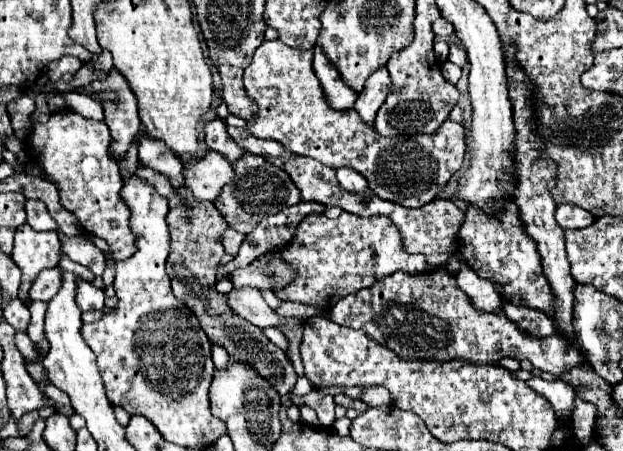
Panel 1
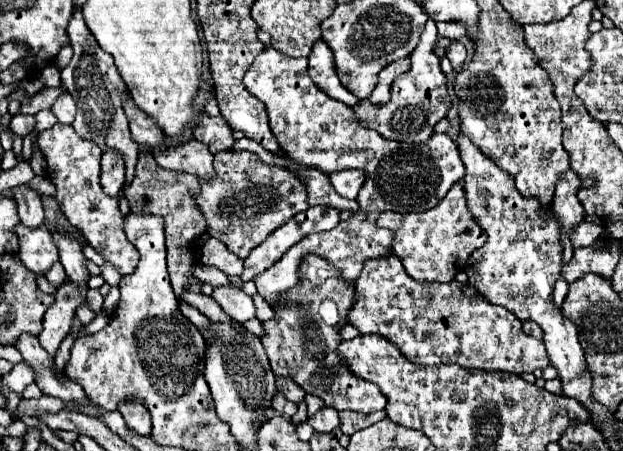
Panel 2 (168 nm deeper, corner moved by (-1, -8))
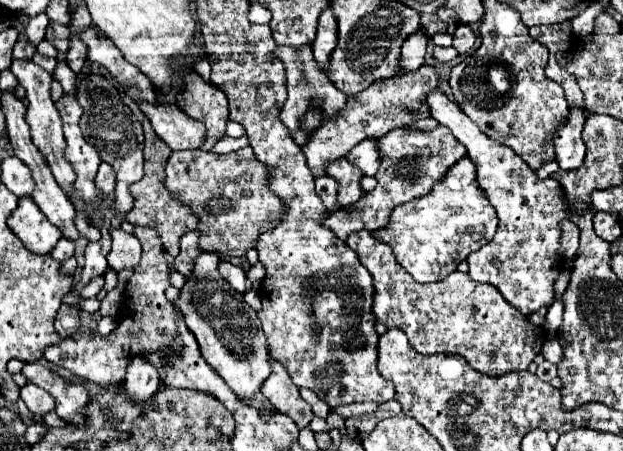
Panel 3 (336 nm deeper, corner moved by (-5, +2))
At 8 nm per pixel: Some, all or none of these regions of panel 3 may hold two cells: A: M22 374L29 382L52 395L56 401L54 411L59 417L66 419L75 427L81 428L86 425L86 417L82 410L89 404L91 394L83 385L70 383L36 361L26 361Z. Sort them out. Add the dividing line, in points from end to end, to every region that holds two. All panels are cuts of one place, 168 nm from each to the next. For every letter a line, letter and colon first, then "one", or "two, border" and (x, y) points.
A: one

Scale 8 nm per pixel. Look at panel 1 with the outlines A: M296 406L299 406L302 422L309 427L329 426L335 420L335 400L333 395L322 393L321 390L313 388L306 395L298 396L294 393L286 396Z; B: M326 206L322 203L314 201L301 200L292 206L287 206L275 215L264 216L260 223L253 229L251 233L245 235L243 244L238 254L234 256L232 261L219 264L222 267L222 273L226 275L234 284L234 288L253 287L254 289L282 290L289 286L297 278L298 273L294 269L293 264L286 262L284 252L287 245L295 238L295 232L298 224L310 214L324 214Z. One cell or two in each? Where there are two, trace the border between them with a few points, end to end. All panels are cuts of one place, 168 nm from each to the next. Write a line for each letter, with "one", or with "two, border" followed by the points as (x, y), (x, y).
A: two, border (298, 405), (300, 403), (307, 403), (315, 412), (321, 425)
B: two, border (286, 245), (267, 248), (244, 267), (234, 270), (227, 276)

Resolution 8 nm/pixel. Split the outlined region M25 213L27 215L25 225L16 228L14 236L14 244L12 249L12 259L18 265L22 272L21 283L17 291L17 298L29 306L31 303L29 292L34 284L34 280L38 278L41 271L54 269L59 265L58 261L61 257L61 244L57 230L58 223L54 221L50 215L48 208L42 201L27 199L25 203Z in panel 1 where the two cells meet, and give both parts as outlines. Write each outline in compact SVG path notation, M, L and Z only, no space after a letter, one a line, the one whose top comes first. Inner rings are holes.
M27 199L25 203L25 213L27 215L25 224L28 224L34 231L57 231L58 223L50 215L48 208L42 201Z
M28 224L16 228L12 259L22 272L17 298L29 306L29 292L41 271L59 265L61 244L57 231L34 231Z

